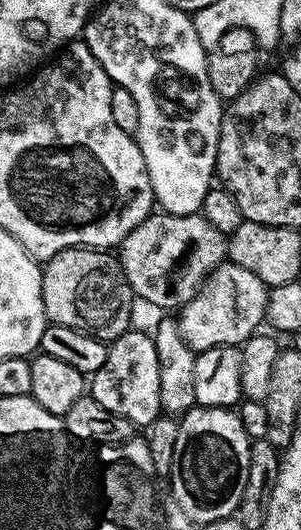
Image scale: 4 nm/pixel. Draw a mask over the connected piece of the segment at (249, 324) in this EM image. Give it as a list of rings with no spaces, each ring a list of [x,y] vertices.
[[[225,260],[200,286],[200,291],[178,311],[180,331],[197,352],[219,346],[240,346],[261,329],[269,287],[250,268]]]

